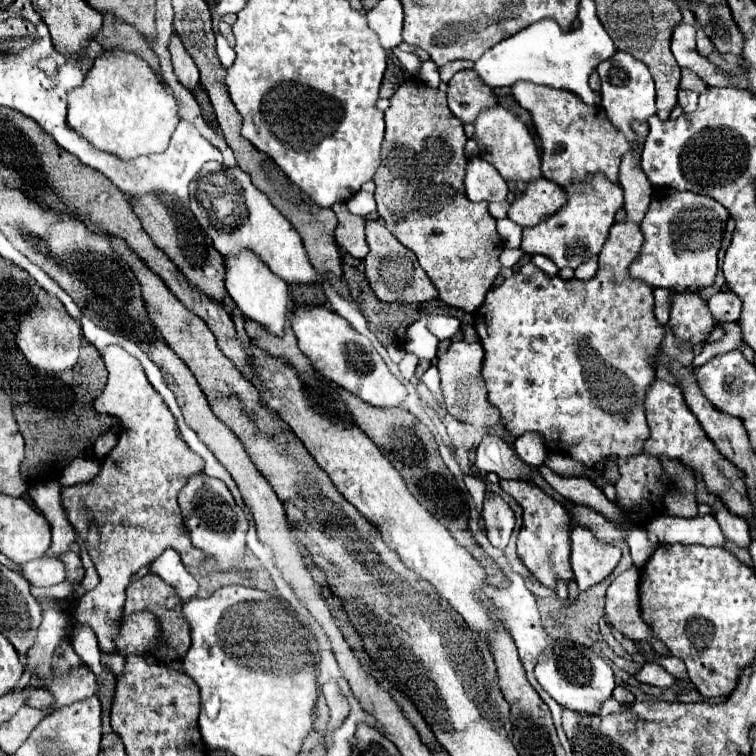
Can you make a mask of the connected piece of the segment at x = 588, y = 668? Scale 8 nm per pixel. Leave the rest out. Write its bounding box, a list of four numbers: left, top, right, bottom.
[535,638,615,716]

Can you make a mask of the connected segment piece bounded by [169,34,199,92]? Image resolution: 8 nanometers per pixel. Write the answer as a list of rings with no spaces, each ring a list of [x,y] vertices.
[[[173,34],[173,38],[171,38],[169,52],[171,52],[171,62],[173,62],[173,70],[177,74],[177,80],[189,92],[195,92],[199,88],[199,70],[197,70],[195,62],[191,60],[191,56],[185,52],[177,34]]]

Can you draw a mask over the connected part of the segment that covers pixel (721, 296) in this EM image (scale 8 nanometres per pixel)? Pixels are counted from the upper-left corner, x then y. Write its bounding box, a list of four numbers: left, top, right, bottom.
[707,292,741,324]

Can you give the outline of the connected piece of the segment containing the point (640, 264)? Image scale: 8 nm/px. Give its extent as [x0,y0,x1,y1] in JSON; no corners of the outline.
[629,188,729,292]

